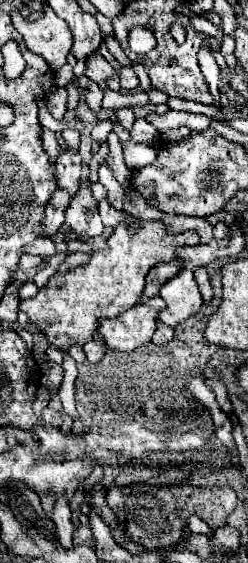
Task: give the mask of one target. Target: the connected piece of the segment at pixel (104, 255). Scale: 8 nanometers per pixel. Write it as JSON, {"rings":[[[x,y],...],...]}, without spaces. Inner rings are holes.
{"rings":[[[127,218],[115,226],[115,232],[107,240],[107,248],[95,250],[87,264],[81,264],[63,276],[51,276],[47,286],[39,290],[35,298],[23,300],[19,308],[31,322],[41,326],[43,334],[57,350],[67,350],[73,344],[83,346],[95,336],[99,318],[113,318],[139,302],[145,288],[145,276],[155,264],[173,260],[177,246],[198,243],[199,235],[194,230],[169,234],[169,228],[159,220]]]}

